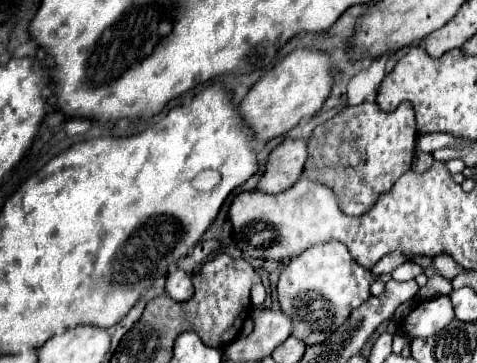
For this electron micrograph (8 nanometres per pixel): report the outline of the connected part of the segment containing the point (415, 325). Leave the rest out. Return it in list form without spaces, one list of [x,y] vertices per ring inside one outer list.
[[[439,295],[427,301],[421,301],[401,323],[401,333],[413,341],[417,337],[427,339],[429,335],[441,331],[453,319],[453,307],[447,295]]]

